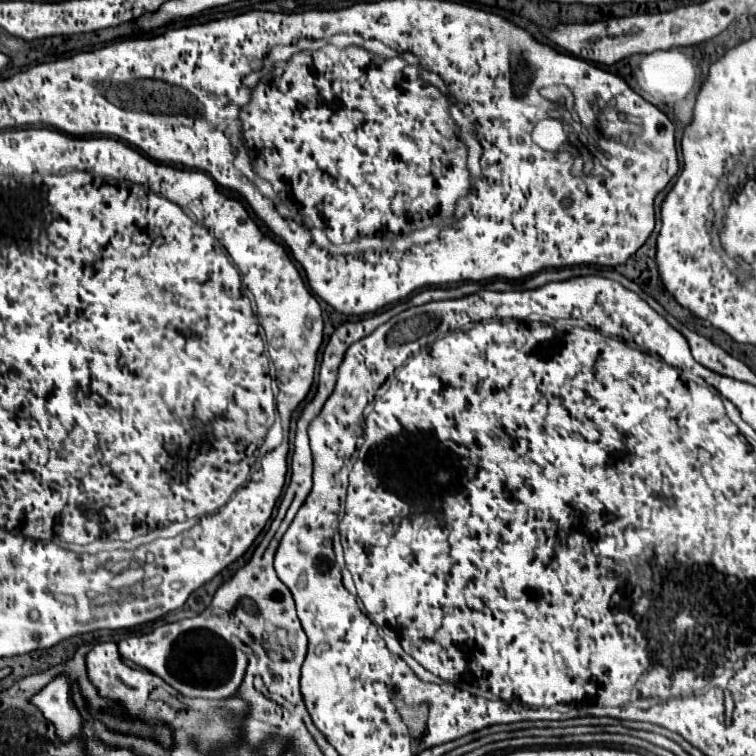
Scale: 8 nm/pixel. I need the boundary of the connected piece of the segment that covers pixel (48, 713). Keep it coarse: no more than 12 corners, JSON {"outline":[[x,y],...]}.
{"outline":[[56,677],[32,703],[60,739],[78,735],[80,715],[68,701],[68,679]]}

